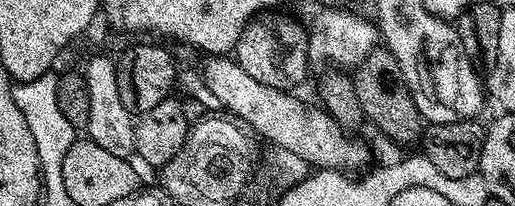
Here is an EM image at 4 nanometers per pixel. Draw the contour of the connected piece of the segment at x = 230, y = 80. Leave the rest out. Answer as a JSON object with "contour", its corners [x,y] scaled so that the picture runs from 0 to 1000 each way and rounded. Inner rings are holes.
{"contour":[[[414,267],[404,282],[406,301],[398,316],[398,413],[414,447],[414,471],[429,510],[439,510],[443,544],[450,563],[478,583],[493,626],[497,660],[509,689],[524,684],[526,709],[553,718],[563,767],[579,762],[584,782],[608,801],[616,820],[658,820],[664,830],[709,830],[718,816],[717,723],[701,684],[691,684],[691,660],[680,655],[662,621],[660,597],[643,553],[631,544],[623,519],[604,529],[590,510],[581,476],[569,471],[567,447],[534,422],[518,422],[518,403],[503,403],[503,383],[480,364],[472,325],[464,325],[458,291],[445,267]]]}

